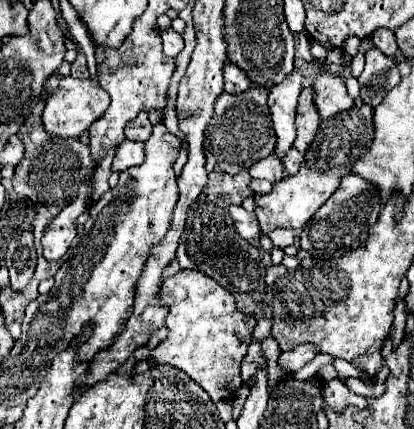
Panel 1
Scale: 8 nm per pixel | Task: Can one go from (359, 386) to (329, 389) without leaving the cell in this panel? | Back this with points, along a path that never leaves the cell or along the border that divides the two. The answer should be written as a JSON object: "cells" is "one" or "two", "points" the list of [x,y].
{"cells":"two","points":[[344,382],[346,383],[346,386],[350,390],[352,390],[352,392],[355,392],[357,395],[363,396],[365,398],[368,398]]}

